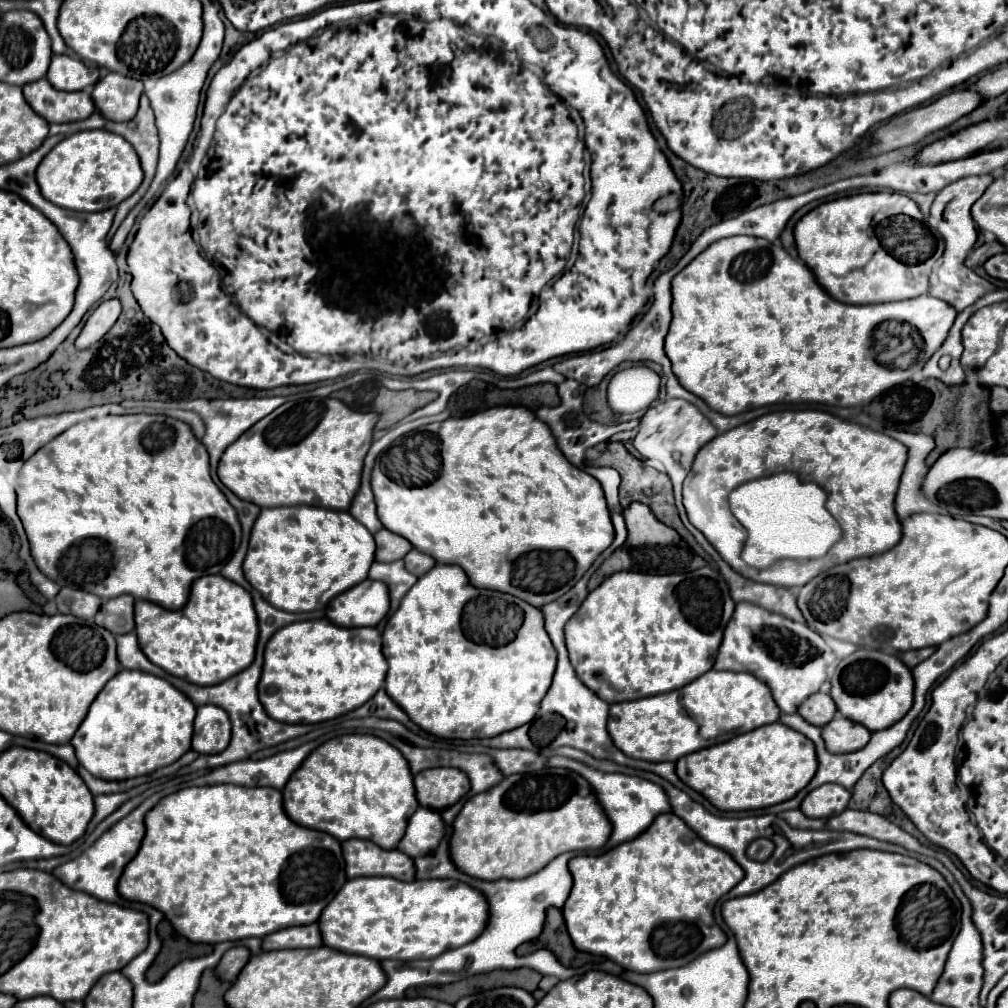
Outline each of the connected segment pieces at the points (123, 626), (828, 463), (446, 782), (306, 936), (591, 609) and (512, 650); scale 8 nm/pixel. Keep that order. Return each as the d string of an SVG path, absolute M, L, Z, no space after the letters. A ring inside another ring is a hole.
M118 596L112 600L102 602L96 624L116 634L126 634L134 630L134 598L132 596Z
M784 410L732 428L708 442L696 456L690 478L682 486L682 504L688 520L738 574L774 586L804 586L820 572L854 558L890 550L900 542L902 524L894 512L894 496L906 464L906 446L866 426L846 422L818 410ZM778 472L796 472L804 482L816 482L828 494L828 510L840 522L844 540L836 542L824 558L784 560L768 570L742 568L740 552L746 542L744 526L728 508L728 494L750 480Z
M430 768L414 776L416 798L428 810L446 810L470 790L468 776L458 768Z
M308 924L308 926L292 926L278 930L274 934L268 934L262 938L262 950L288 950L288 948L316 948L322 946L320 930L318 924Z
M712 566L688 574L642 574L616 572L588 594L580 610L564 628L570 662L576 676L604 702L626 702L662 692L672 692L712 670L724 628L734 612L728 584Z
M436 564L428 574L418 578L416 586L404 596L400 608L388 618L382 630L382 654L388 662L388 696L400 704L414 724L438 738L470 740L498 736L532 722L552 684L556 650L544 630L542 612L522 600L516 606L514 600L510 594L470 586L464 570L452 564Z

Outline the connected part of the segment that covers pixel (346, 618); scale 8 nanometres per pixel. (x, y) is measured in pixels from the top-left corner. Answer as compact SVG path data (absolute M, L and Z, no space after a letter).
M366 578L344 594L332 598L326 608L328 620L336 626L376 626L390 610L390 596L384 582Z

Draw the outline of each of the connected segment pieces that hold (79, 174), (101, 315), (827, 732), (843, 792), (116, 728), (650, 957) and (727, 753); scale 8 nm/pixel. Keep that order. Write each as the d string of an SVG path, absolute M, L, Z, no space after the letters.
M86 130L58 142L36 170L38 186L48 202L76 212L100 212L116 208L142 184L142 168L132 144L106 130Z
M118 300L102 302L86 320L80 336L76 338L76 348L86 350L88 346L92 346L92 342L98 342L100 338L104 338L104 334L114 326L118 316L120 316L120 302Z
M840 716L822 728L822 738L828 746L828 752L844 754L864 748L870 740L870 732L862 724L848 722L848 718Z
M824 784L812 790L800 804L800 810L808 818L828 818L846 810L850 792L840 784Z
M120 670L96 696L70 744L90 774L126 780L168 766L188 752L194 716L192 700L170 682L140 670Z
M672 812L658 814L648 830L630 842L622 842L598 856L572 858L568 870L574 886L562 912L574 946L584 952L608 956L632 972L678 968L712 948L720 948L726 942L726 934L714 922L712 908L744 878L744 870L726 850L704 842Z
M774 722L686 754L676 762L676 774L686 786L700 792L718 810L758 810L796 796L816 774L816 752L804 734Z

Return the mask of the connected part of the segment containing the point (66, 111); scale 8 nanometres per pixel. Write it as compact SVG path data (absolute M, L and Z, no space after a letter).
M46 78L22 86L26 102L40 114L46 122L76 122L84 120L94 112L94 102L88 90L80 92L60 92L52 88Z

